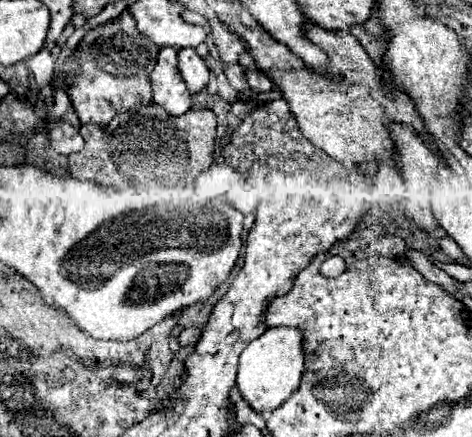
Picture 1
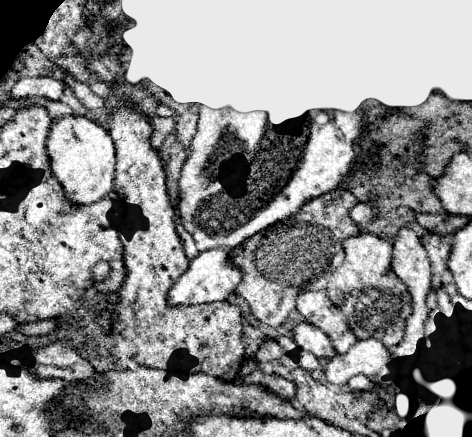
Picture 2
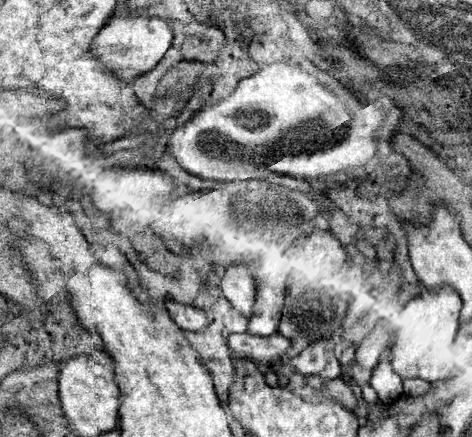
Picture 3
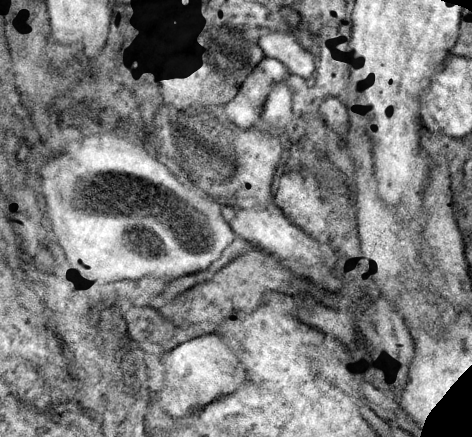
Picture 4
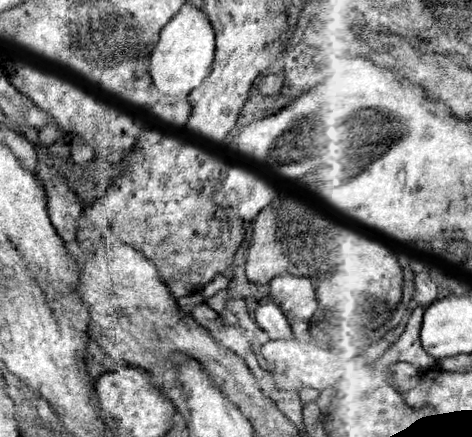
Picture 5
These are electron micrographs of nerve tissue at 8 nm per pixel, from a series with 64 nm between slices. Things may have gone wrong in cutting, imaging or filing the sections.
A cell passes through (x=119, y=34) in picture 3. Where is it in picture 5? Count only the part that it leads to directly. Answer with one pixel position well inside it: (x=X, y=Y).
(x=178, y=64)

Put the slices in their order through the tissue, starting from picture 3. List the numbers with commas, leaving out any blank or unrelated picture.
3, 4, 2, 1, 5

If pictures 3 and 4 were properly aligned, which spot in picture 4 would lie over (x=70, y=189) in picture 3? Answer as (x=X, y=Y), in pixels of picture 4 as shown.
(x=347, y=285)

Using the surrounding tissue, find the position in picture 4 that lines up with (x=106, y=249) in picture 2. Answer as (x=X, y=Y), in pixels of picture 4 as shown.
(x=266, y=323)

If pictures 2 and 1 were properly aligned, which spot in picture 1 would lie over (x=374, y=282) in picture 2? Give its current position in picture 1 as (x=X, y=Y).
(x=109, y=82)

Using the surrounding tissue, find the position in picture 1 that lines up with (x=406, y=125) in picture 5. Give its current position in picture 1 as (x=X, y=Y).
(x=52, y=270)

